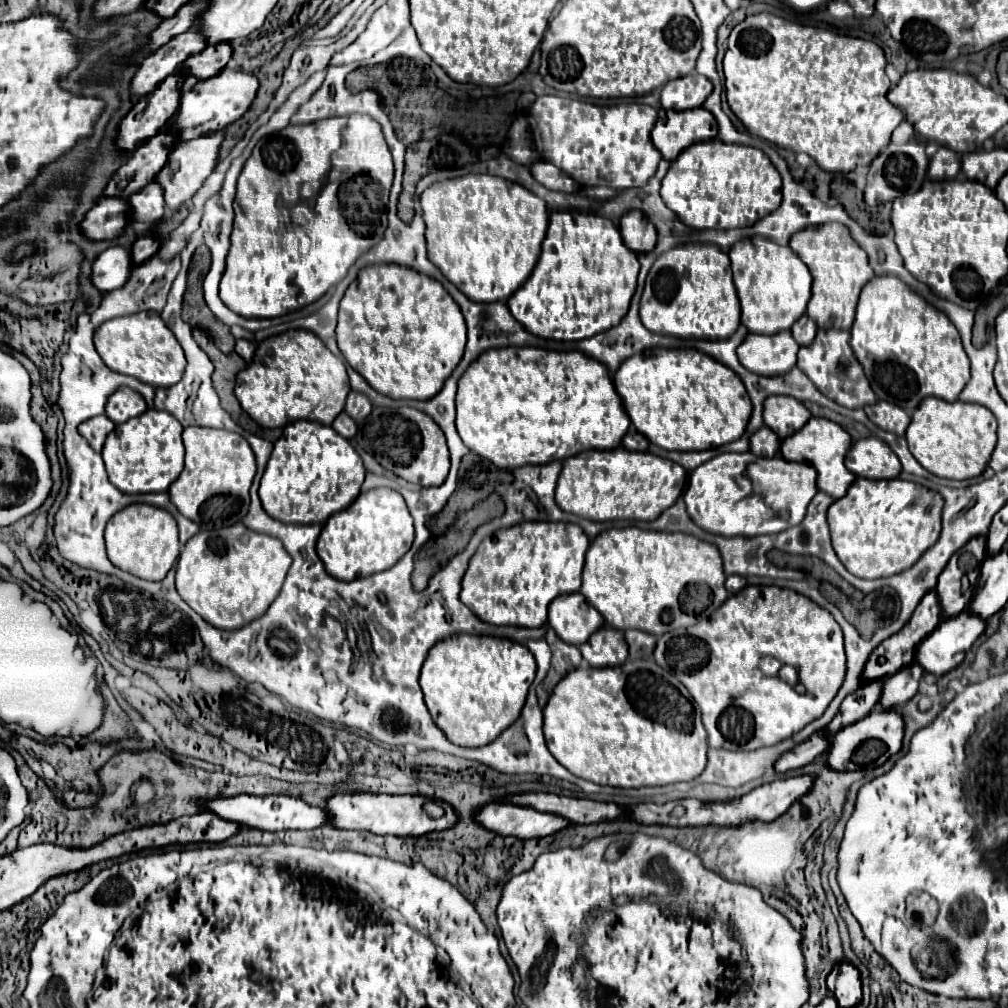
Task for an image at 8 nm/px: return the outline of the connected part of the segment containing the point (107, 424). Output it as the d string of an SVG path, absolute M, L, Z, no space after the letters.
M100 415L100 417L92 417L88 421L84 421L78 431L80 435L90 443L90 447L94 451L102 451L102 445L104 445L104 439L106 435L114 429L114 423L106 417L106 415Z

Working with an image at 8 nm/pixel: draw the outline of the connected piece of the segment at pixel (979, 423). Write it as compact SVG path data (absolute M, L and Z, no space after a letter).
M930 397L916 407L912 421L906 429L906 439L910 453L926 471L948 479L972 479L986 469L994 451L996 419L982 405L964 401L950 403Z

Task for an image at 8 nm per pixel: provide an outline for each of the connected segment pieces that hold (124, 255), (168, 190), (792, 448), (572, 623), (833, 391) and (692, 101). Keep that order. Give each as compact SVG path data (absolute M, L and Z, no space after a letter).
M110 247L94 261L90 281L100 293L110 293L122 287L122 283L126 283L130 271L132 271L132 261L128 249Z
M218 131L218 133L212 133L212 135L204 135L204 137L198 137L198 139L192 139L192 141L184 141L184 143L178 143L170 155L168 155L168 161L166 165L162 167L162 171L158 173L156 177L156 183L160 183L162 191L164 191L164 199L166 199L166 207L168 209L174 209L178 211L182 207L182 203L190 201L192 195L202 187L204 179L212 173L212 169L216 167L216 157L218 157L218 147L224 139L224 133Z
M812 417L806 427L796 431L794 435L782 439L780 443L780 455L786 461L800 461L808 463L818 471L818 489L828 493L834 500L840 499L846 495L850 483L854 483L854 475L846 468L845 458L848 449L852 445L850 435L834 421L822 419L822 417Z
M574 593L562 595L562 599L554 599L554 603L550 603L548 623L562 641L582 645L604 625L604 619L594 607L590 607L590 603L586 603L582 593Z
M820 329L810 345L800 347L798 367L810 377L810 381L818 387L818 391L822 391L838 405L844 405L848 409L858 409L858 407L876 403L876 395L870 389L870 383L862 371L862 365L858 365L858 359L850 347L850 331Z
M692 73L664 85L662 107L674 111L694 109L700 107L710 93L712 93L712 83L706 77Z

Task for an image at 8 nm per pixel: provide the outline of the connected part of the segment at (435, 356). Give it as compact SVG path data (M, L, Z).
M396 263L368 265L358 273L356 281L350 283L340 301L336 341L344 359L372 389L392 399L426 401L442 389L446 377L450 377L460 363L466 345L466 321L458 303L454 303L436 279Z

